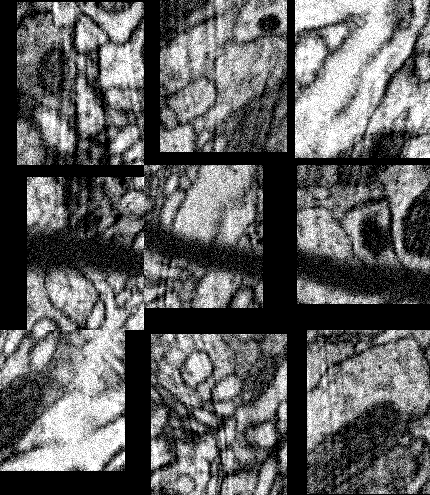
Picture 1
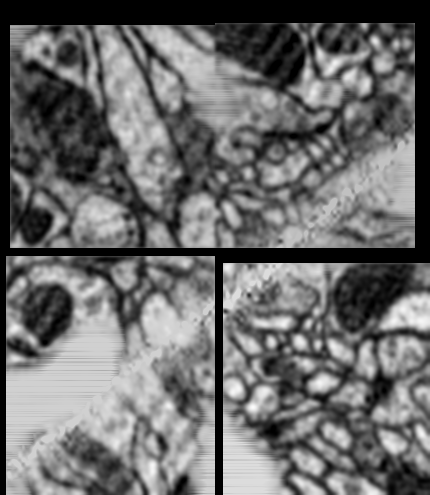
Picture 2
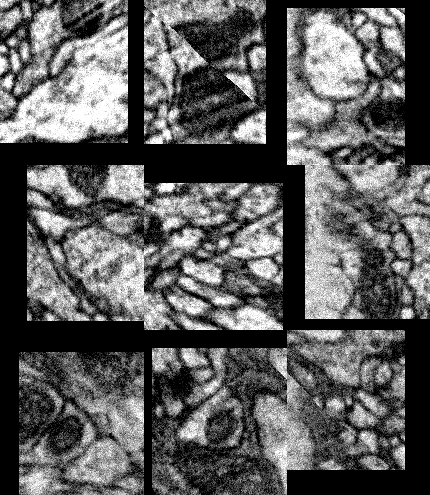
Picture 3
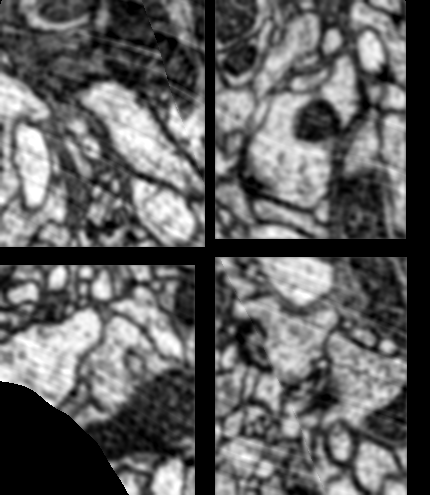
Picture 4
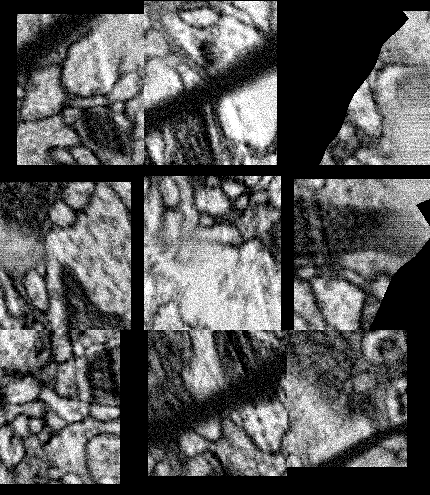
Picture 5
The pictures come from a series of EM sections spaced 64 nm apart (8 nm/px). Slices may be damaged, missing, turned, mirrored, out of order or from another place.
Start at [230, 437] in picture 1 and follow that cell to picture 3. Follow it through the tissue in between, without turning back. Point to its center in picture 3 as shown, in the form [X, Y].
[400, 244]

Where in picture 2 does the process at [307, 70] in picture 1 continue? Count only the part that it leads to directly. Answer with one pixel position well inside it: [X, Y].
[167, 89]

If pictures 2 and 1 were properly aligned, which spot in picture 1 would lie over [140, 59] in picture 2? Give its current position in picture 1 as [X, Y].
[344, 32]

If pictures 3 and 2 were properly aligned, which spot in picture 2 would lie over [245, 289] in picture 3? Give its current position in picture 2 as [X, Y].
[375, 463]

